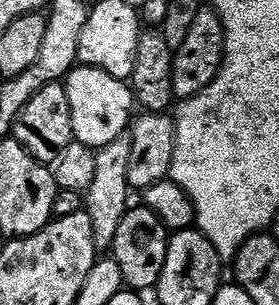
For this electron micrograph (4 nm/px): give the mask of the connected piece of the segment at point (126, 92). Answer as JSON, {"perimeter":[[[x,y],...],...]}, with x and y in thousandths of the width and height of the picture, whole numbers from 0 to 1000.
{"perimeter":[[[269,216],[237,246],[229,272],[258,374],[258,426],[276,469],[348,492],[387,479],[387,466],[441,443],[470,416],[487,338],[470,279],[455,266],[401,256],[401,243],[373,243],[373,230],[355,223]]]}

